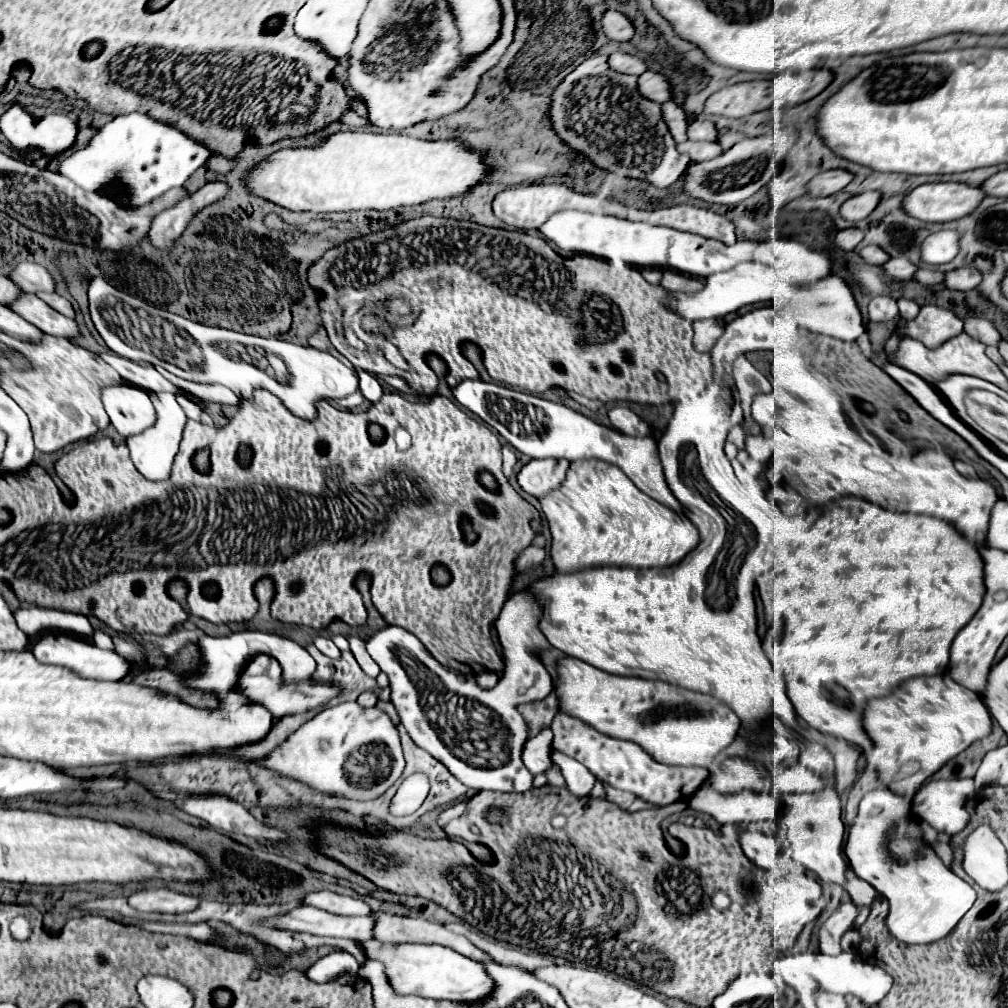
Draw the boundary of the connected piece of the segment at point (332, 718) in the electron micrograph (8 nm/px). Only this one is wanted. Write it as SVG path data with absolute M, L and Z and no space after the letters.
M342 702L322 710L300 726L288 742L274 748L262 764L320 792L336 792L354 800L378 798L402 776L406 766L398 730L388 714L376 706L362 708L358 702Z

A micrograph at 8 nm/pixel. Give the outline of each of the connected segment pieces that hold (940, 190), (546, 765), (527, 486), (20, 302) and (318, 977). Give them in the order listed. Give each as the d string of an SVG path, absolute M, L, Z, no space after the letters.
M960 182L922 184L906 194L902 208L906 208L908 216L922 222L950 222L968 216L984 196L982 188Z
M546 728L540 734L532 736L526 746L524 746L524 754L522 760L526 762L526 768L532 774L544 774L552 768L552 758L550 758L550 750L552 750L552 730Z
M530 460L526 466L522 466L516 480L524 492L532 494L534 498L542 498L562 484L566 470L566 460Z
M22 294L14 302L6 304L6 308L10 308L12 312L18 312L22 318L26 318L30 324L34 324L38 330L46 334L66 336L66 338L78 336L78 326L72 318L58 314L34 294Z
M334 950L328 956L320 958L314 966L310 966L306 970L306 976L308 976L308 980L324 984L324 982L336 980L342 974L352 974L354 976L356 972L358 972L358 962L348 952Z

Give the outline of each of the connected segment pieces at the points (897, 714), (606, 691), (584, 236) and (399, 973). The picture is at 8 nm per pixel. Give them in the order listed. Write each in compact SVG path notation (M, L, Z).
M938 674L910 678L890 696L868 700L864 730L874 742L874 748L866 754L868 764L894 794L912 798L920 784L948 760L964 752L972 742L986 738L992 720L980 694L956 684L948 674Z
M560 658L556 662L558 678L554 682L556 698L560 712L566 712L568 716L574 716L598 732L606 736L614 736L618 740L630 740L634 744L640 744L654 760L670 766L696 766L696 768L708 768L712 760L728 748L736 734L738 734L738 716L734 710L730 710L728 704L722 704L718 698L710 694L692 692L686 688L672 686L662 680L644 680L644 678L626 678L626 676L614 676L608 672L602 672L578 658Z
M564 210L550 220L546 220L540 228L540 234L552 242L560 252L576 252L576 254L588 254L604 260L622 260L632 266L650 266L650 268L670 268L694 278L708 278L716 272L726 272L734 268L742 261L754 260L754 262L768 262L766 266L776 266L780 262L782 270L790 270L796 266L796 274L800 278L794 278L796 282L808 284L812 280L824 278L830 274L830 258L820 252L808 250L804 244L796 246L796 252L790 252L790 242L780 242L782 246L774 246L772 242L754 242L754 240L737 241L732 246L726 246L718 240L702 238L688 232L678 232L662 226L652 226L646 222L628 222L614 216L600 216L600 214L588 214L578 210Z
M376 938L360 942L366 958L378 960L384 964L386 978L394 992L398 994L416 994L434 1000L452 1000L452 1002L478 1002L490 996L494 990L492 978L484 972L480 962L474 962L452 948L438 944L384 944Z

